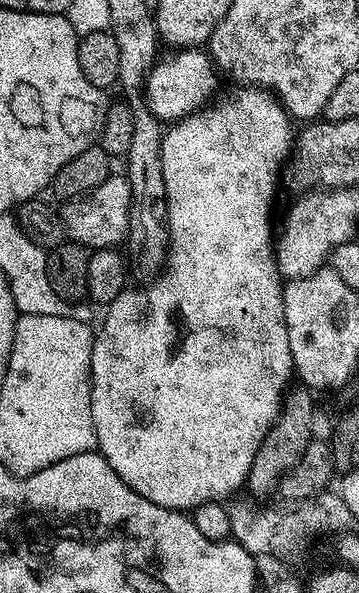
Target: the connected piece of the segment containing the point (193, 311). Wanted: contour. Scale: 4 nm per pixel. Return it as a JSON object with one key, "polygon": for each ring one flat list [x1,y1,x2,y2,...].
{"polygon":[[257,86,242,88,245,89,235,93,230,100,221,100,218,104,210,103,189,113,176,121,170,127,173,128,170,132,168,129,162,135,161,161,165,200,169,203,169,216,178,216,185,220,185,256,170,255,163,265,163,271,156,278,144,286,133,286,137,288,130,287,120,292,104,309,105,321,93,342,91,414,93,429,97,432,97,448,115,470,115,474,119,474,119,478,123,478,123,482,131,486,135,494,147,498,147,502,155,502,155,506,164,508,192,510,204,504,225,502,232,492,237,492,240,488,242,491,246,487,255,454,265,435,277,423,287,389,290,387,289,379,292,381,295,376,291,342,287,338,283,277,277,268,275,228,273,232,273,199,277,196,277,179,281,176,281,167,288,156,290,159,291,149,295,144,294,121,285,105,272,91,262,90]]}

